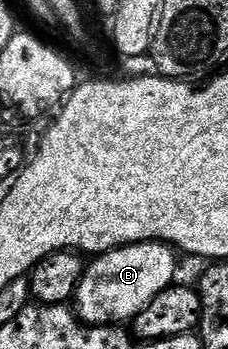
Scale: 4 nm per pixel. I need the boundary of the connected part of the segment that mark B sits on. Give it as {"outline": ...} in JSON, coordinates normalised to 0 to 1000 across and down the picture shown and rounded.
{"outline":[[[658,688],[531,705],[439,728],[377,765],[320,857],[320,885],[373,934],[570,926],[706,834],[754,817],[772,719],[746,702]]]}

